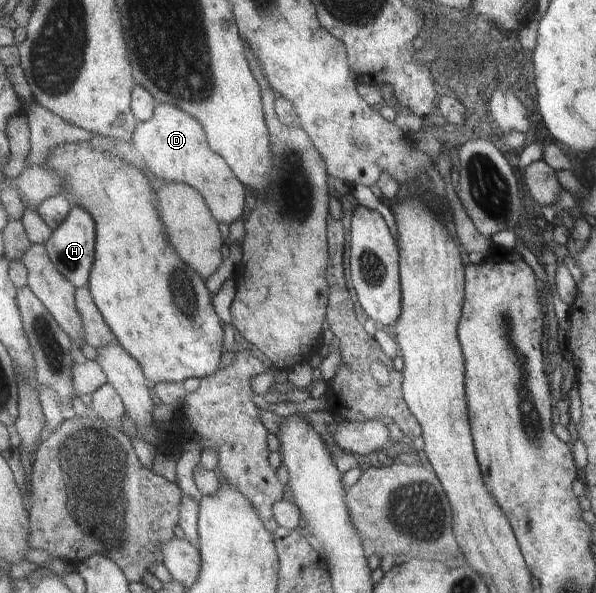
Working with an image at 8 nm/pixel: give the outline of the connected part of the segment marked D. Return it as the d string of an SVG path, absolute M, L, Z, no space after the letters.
M157 101L154 118L139 122L135 134L138 152L158 178L166 182L190 184L192 188L196 188L204 196L204 200L208 200L212 212L216 212L219 224L224 222L229 225L236 220L245 219L244 212L248 208L246 198L249 199L250 192L236 178L228 162L208 146L204 126L194 116L190 116L180 106Z

